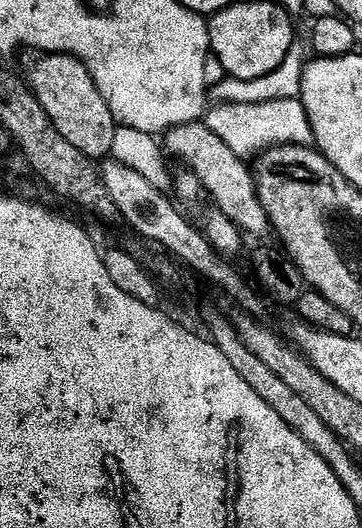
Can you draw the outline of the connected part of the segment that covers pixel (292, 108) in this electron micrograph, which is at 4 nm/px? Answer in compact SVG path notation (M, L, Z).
M301 98L264 101L258 104L218 103L206 111L204 122L232 153L250 161L272 147L296 145L309 147L314 143L312 125Z

